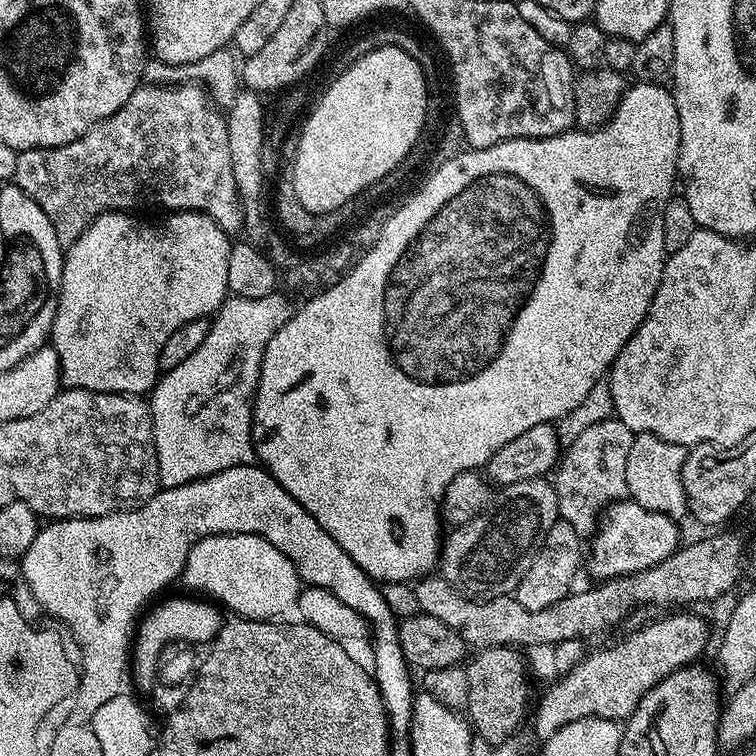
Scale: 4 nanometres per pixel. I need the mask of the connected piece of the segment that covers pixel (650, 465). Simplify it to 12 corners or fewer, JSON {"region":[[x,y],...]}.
{"region":[[635,433],[626,461],[628,496],[687,517],[685,445]]}

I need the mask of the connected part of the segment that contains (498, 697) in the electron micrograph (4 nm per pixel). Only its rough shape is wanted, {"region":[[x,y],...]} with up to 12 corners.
{"region":[[515,647],[466,667],[467,719],[489,746],[525,723],[528,680]]}

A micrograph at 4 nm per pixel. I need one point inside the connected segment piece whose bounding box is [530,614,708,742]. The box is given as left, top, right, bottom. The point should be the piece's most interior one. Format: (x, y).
(610, 682)

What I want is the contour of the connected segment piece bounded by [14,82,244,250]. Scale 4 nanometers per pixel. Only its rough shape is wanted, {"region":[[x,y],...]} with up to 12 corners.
{"region":[[145,84],[66,146],[17,152],[15,187],[61,249],[157,204],[244,228],[225,113]]}

